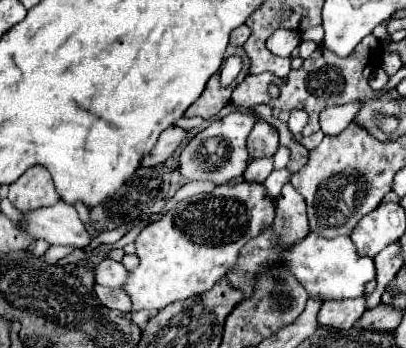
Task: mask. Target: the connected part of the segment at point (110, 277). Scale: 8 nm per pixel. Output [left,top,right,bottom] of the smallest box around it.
[94,258,128,288]

